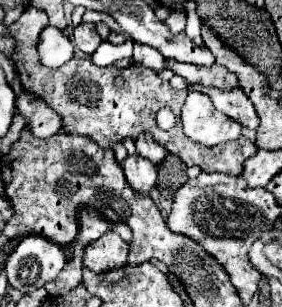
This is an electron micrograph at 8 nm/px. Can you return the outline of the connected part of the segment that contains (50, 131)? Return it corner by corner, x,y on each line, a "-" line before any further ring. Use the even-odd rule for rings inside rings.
32,93
18,95
18,113
24,117
26,129
30,129
30,133
40,139
56,135
62,127
56,111
52,111
42,99
34,97

